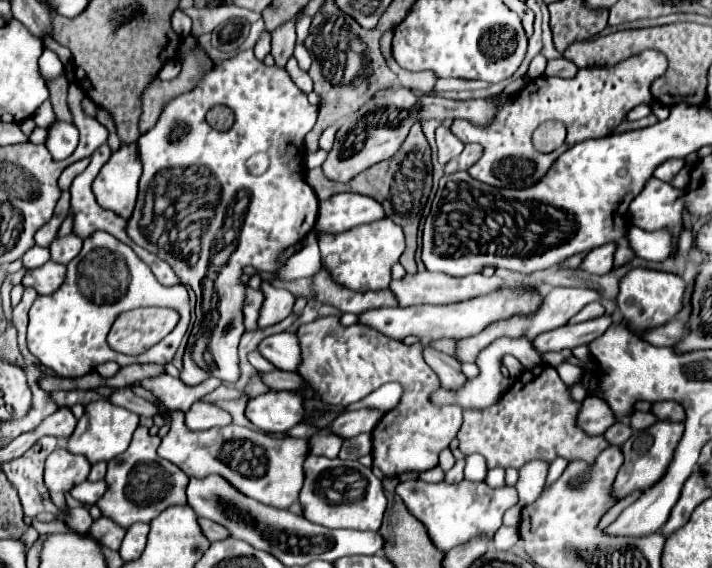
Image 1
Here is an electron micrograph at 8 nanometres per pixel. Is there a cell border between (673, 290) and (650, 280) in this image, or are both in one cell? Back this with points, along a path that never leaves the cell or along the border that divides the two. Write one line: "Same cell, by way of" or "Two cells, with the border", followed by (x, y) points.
Same cell, by way of (662, 281)

